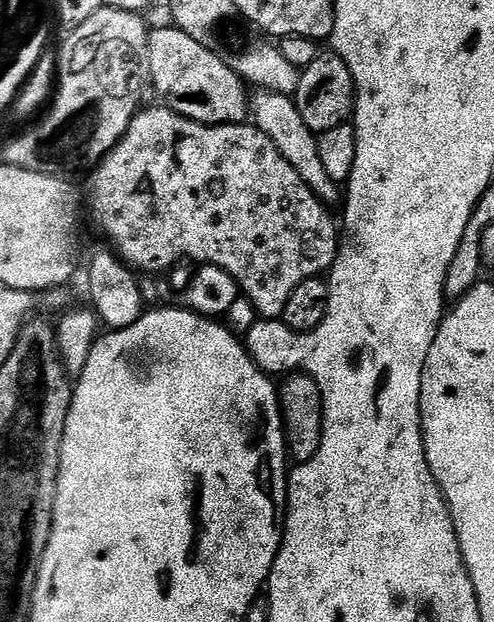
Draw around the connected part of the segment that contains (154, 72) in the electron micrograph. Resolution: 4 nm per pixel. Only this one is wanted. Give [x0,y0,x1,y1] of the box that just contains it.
[149,24,251,126]

